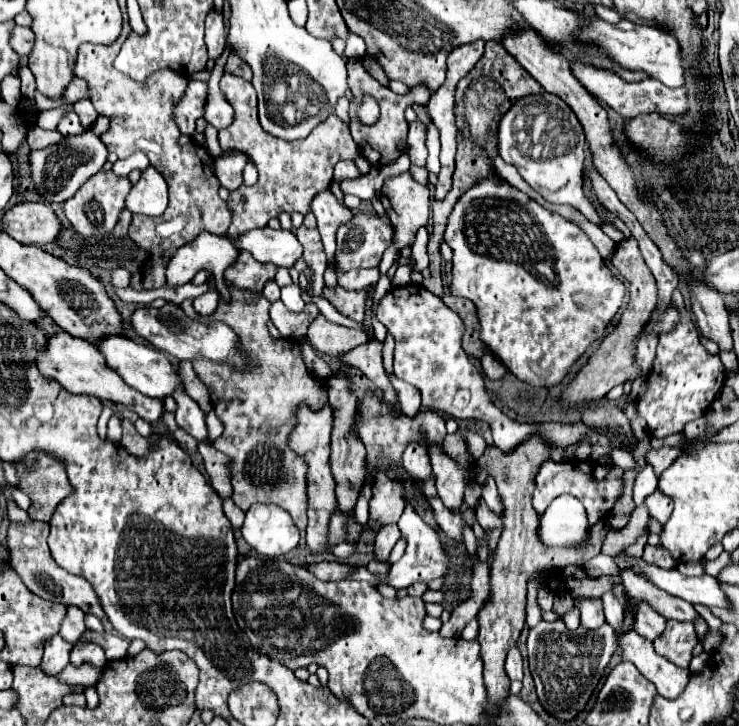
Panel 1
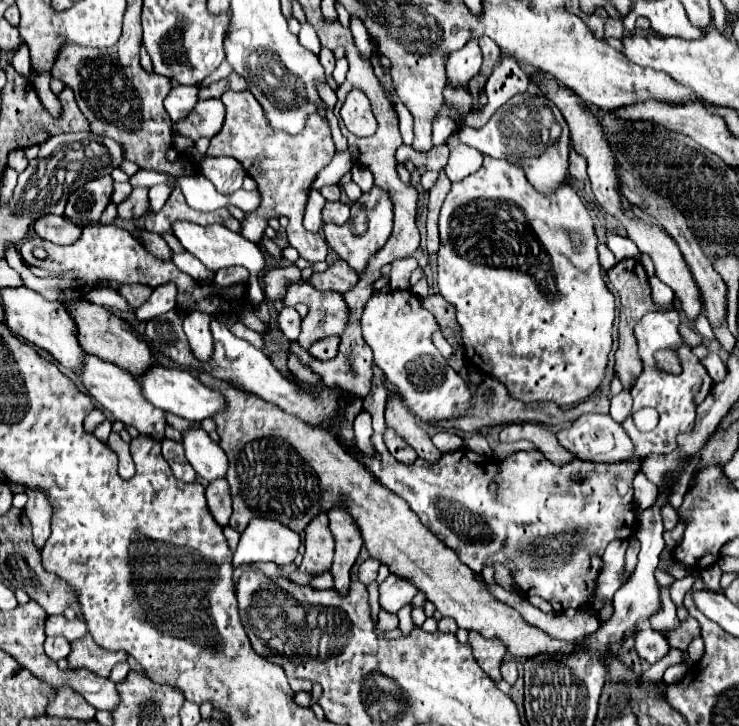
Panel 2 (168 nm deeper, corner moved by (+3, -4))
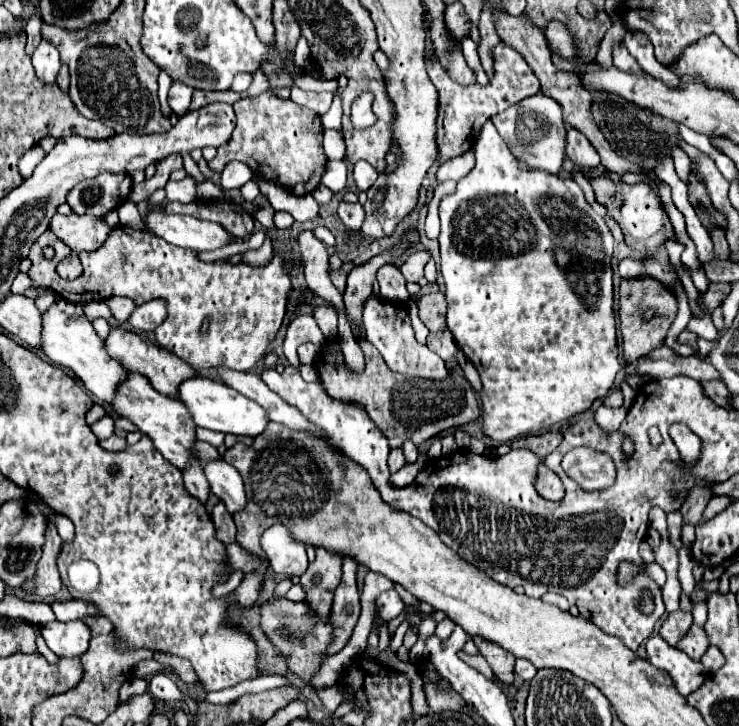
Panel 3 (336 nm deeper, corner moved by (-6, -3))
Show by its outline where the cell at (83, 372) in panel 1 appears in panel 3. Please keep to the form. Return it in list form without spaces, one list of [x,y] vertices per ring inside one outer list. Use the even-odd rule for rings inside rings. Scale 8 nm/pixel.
[[[130,373],[132,379],[116,391],[114,399],[114,411],[126,419],[130,419],[144,435],[148,435],[154,443],[154,447],[162,453],[166,461],[170,461],[176,469],[184,471],[190,465],[190,459],[194,459],[194,443],[196,443],[196,423],[190,415],[190,411],[184,407],[184,403],[170,399],[166,395],[160,395],[144,375]]]

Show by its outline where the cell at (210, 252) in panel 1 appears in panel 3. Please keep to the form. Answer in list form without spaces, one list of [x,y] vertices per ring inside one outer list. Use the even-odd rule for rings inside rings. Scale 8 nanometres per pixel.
[[[160,299],[136,307],[128,317],[128,323],[136,331],[154,331],[162,321],[164,321],[164,303],[160,303]]]

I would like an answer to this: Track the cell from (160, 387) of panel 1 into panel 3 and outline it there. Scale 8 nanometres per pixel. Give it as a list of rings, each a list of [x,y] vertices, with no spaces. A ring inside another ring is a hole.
[[[194,377],[184,381],[180,385],[180,401],[188,407],[188,411],[192,411],[192,417],[196,419],[198,427],[230,433],[236,437],[258,437],[266,431],[270,423],[266,411],[256,401],[240,395],[224,383],[216,383],[206,377]]]

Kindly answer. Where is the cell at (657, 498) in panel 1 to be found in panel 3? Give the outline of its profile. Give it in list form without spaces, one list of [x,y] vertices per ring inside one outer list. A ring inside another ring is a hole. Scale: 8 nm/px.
[[[676,511],[676,513],[672,513],[672,515],[668,515],[668,529],[670,529],[670,539],[672,539],[672,543],[680,549],[682,547],[682,543],[680,543],[680,529],[682,529],[682,515],[680,515],[680,511]]]

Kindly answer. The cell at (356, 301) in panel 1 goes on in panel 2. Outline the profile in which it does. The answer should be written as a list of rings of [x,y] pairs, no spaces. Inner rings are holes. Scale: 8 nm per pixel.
[[[299,280],[299,282],[289,282],[285,286],[283,304],[285,302],[287,304],[291,302],[291,306],[303,302],[309,308],[309,314],[303,318],[299,334],[299,344],[303,348],[309,348],[315,340],[323,336],[341,334],[347,328],[349,306],[343,294],[339,292],[317,290],[311,284]]]

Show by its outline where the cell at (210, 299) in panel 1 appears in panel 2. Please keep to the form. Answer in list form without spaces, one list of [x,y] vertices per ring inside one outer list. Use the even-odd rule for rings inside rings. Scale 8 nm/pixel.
[[[189,312],[185,314],[183,320],[183,330],[189,338],[191,350],[199,360],[209,360],[213,352],[213,336],[209,332],[209,322],[211,314],[201,314],[201,312]]]

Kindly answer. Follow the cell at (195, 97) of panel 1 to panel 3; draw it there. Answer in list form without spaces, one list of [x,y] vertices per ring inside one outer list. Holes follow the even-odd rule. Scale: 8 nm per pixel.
[[[172,81],[170,91],[168,91],[168,105],[172,107],[174,113],[184,113],[192,101],[192,87],[180,83],[180,81]]]

